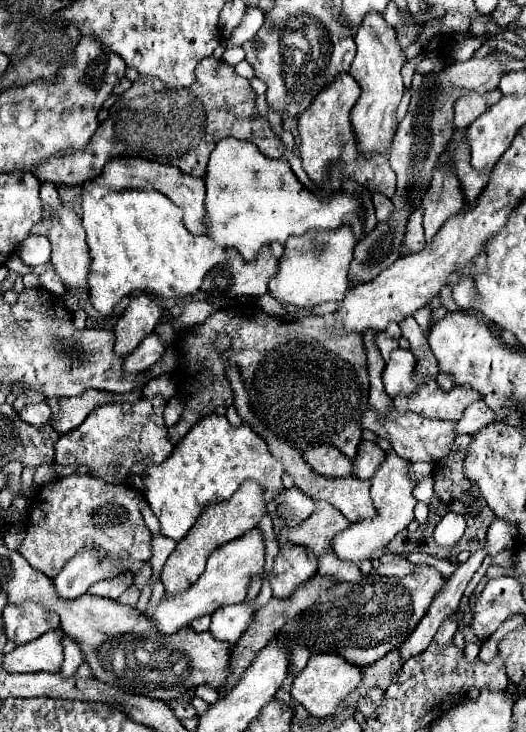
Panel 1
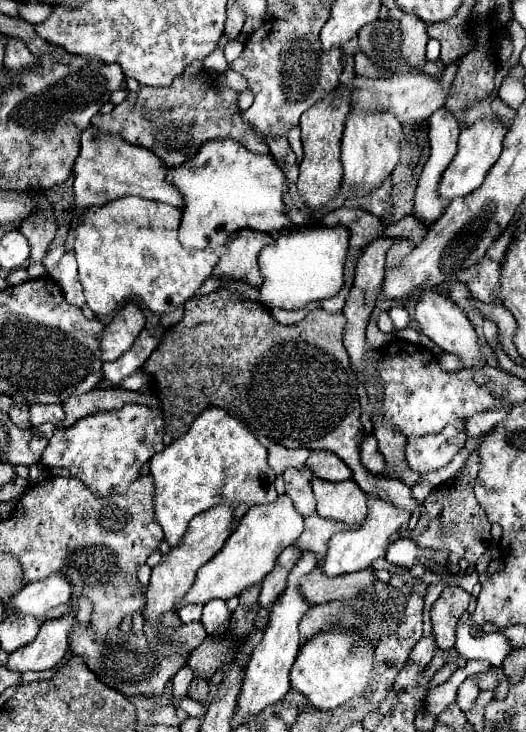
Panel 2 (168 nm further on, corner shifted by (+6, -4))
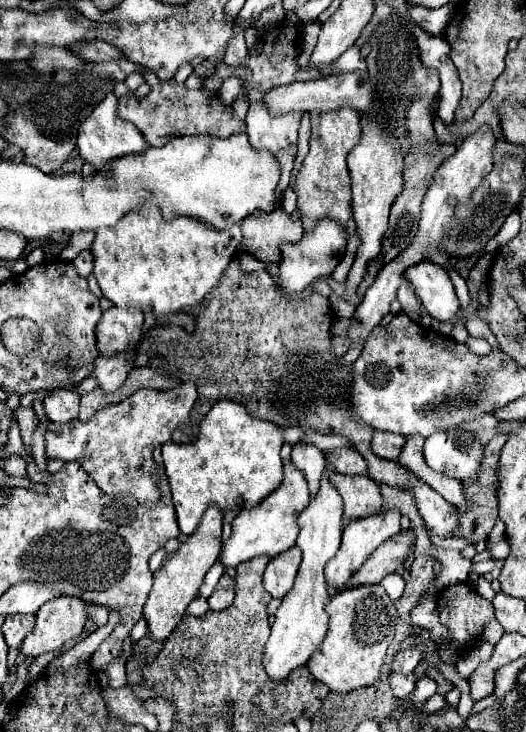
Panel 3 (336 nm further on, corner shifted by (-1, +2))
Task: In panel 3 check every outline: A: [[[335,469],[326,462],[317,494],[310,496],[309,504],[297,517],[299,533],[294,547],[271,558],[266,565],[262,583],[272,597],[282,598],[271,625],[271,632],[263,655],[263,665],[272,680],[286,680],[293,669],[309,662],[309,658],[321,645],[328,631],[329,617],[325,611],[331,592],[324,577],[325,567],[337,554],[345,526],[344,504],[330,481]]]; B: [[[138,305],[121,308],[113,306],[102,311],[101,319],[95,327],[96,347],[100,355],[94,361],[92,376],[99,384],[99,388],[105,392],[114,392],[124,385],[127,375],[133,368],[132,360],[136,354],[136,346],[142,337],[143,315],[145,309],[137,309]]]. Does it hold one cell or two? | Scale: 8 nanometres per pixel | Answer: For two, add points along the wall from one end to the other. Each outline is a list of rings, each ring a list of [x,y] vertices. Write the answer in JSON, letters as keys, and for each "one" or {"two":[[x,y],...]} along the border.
{"A":{"two":[[295,546],[301,553],[301,559],[293,583],[282,598]]},"B":{"two":[[134,349],[116,354],[100,355]]}}

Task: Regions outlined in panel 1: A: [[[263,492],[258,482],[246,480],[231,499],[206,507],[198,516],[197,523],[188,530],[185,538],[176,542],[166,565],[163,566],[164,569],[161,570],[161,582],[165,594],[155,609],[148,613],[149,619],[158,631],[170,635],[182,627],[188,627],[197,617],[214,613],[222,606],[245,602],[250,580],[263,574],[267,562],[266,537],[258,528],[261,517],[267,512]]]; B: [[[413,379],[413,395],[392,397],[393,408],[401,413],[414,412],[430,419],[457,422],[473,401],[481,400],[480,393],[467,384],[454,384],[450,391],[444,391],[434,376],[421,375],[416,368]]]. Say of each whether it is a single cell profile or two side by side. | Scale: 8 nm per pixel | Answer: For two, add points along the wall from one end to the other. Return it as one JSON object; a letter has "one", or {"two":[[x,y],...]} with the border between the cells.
{"A":{"two":[[257,527],[216,548],[207,557],[200,576],[185,590],[165,594]]},"B":"one"}

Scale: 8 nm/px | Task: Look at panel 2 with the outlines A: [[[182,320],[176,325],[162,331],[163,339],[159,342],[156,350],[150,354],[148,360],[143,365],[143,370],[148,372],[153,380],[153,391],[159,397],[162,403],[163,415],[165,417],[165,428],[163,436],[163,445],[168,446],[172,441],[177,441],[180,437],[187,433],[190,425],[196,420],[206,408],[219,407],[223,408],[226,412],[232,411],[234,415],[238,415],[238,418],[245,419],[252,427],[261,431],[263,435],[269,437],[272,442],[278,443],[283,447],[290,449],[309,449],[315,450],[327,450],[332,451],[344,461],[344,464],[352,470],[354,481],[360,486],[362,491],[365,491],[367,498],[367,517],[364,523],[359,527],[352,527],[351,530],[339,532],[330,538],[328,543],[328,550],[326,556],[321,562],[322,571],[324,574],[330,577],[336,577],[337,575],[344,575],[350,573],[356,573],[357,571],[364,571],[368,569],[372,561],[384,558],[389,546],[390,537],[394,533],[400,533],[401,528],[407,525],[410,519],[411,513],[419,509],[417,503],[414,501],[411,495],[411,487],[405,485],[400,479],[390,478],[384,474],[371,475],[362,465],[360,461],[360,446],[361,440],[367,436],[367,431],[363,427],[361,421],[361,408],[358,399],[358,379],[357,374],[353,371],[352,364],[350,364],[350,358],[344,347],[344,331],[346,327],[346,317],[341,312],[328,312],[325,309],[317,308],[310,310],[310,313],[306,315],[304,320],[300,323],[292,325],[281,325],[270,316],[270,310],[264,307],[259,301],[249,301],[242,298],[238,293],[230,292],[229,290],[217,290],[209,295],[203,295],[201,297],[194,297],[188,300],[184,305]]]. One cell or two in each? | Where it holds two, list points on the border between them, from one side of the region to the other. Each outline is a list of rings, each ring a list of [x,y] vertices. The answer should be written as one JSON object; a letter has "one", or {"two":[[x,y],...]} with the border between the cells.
{"A":{"two":[[366,494],[378,495],[398,507],[411,512]]}}

